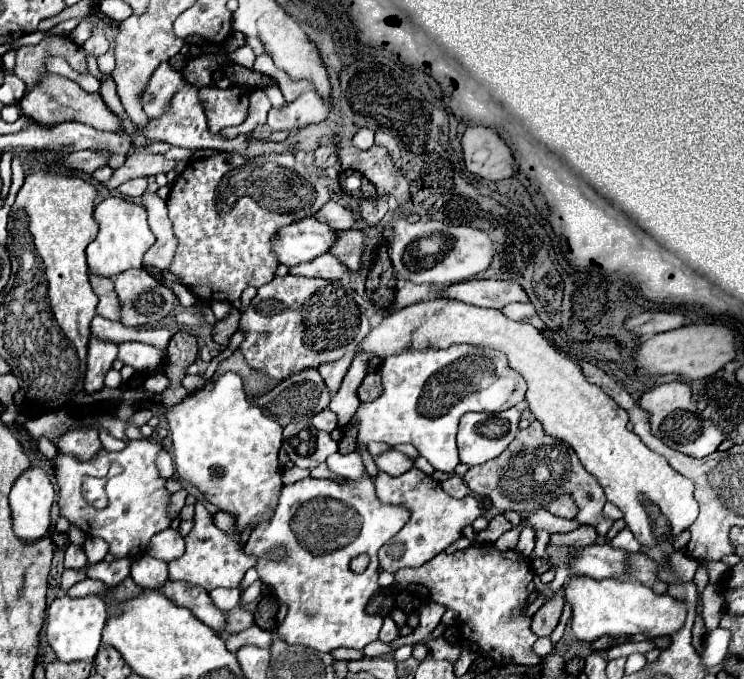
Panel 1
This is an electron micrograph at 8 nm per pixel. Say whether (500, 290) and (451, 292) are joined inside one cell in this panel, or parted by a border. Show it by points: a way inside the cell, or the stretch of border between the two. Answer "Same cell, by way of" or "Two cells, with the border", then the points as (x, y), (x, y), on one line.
Same cell, by way of (475, 290)

